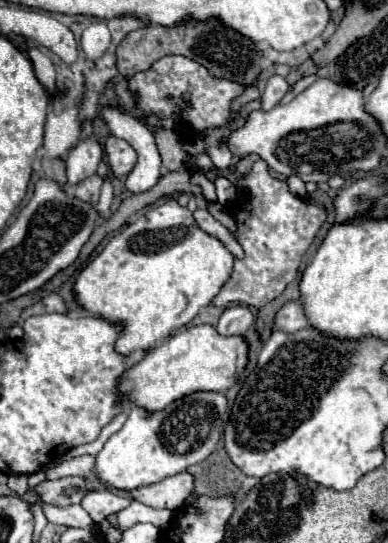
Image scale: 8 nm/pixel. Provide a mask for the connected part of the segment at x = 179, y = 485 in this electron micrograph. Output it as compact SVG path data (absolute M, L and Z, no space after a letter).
M180 472L176 476L164 478L162 482L156 482L152 486L144 486L140 490L124 492L124 490L112 490L114 494L128 494L134 500L152 506L152 508L168 508L168 510L178 510L184 500L192 494L194 488L194 478L188 472Z

